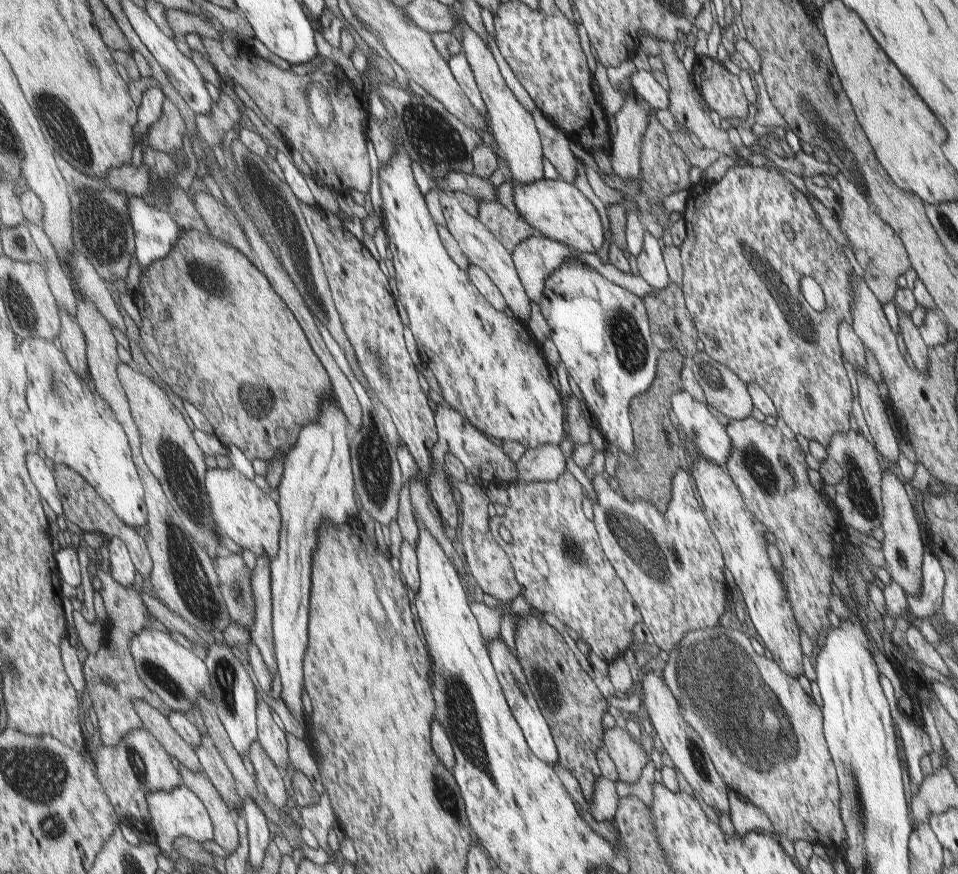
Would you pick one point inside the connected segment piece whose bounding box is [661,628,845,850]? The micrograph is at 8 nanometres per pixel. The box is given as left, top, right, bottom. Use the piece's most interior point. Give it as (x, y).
(747, 711)

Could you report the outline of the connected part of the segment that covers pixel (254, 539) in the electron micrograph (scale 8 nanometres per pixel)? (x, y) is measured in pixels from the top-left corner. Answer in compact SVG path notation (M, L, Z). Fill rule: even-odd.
M237 468L209 469L206 487L210 494L211 512L219 526L220 534L229 537L243 550L250 550L258 557L277 558L280 549L282 512L270 493L259 488L253 480L243 476Z

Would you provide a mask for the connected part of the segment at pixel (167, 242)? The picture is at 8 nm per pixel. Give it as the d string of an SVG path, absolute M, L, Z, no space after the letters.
M130 197L129 216L134 226L136 254L143 275L155 260L171 254L182 228L166 208L151 206L144 197Z

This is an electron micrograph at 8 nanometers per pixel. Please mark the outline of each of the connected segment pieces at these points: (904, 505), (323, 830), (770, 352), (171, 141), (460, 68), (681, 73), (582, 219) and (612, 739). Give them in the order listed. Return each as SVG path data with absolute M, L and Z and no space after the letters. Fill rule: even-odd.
M887 468L882 479L882 506L884 515L882 518L883 540L881 542L881 552L885 558L885 569L895 584L899 584L901 590L907 595L919 594L921 590L922 574L921 563L923 562L923 544L919 538L919 524L915 520L915 513L907 494L903 488L903 483L896 477L892 468Z
M328 793L322 794L319 797L319 804L300 808L299 811L304 826L309 828L315 834L315 838L319 840L319 847L325 852L331 852L329 832L334 830L335 822L338 822L331 796Z
M749 162L746 165L734 165L712 184L702 182L699 187L693 186L689 190L690 202L687 203L683 214L685 224L685 238L679 249L683 278L681 291L685 306L691 315L697 336L703 342L703 350L709 358L717 360L719 364L727 366L741 382L755 383L769 396L776 410L776 416L781 418L794 434L800 434L806 440L816 440L826 448L832 435L851 431L851 416L855 416L855 384L851 384L851 372L847 372L847 360L843 360L842 345L839 344L839 327L843 322L851 323L853 311L854 293L851 288L851 260L847 260L847 248L839 244L839 240L833 240L831 232L823 228L823 220L815 216L815 204L807 200L807 194L795 188L781 174L777 174L775 168L769 166L753 166ZM803 276L809 276L817 282L823 293L824 307L821 312L813 310L807 300L801 296L799 280Z
M165 97L163 116L157 124L151 126L148 134L148 145L158 152L175 155L183 148L183 138L187 135L187 124L179 112L179 108Z
M462 52L455 54L454 56L451 56L446 63L455 82L459 84L459 88L461 88L463 94L467 96L467 100L471 102L471 106L485 118L487 110L475 84L470 66L468 65L467 60L465 60L465 55Z
M659 41L660 58L664 68L664 73L667 77L667 82L669 90L667 90L668 96L668 110L675 118L675 121L681 126L685 126L686 130L693 132L695 138L703 144L705 148L711 148L717 150L720 156L727 156L733 160L733 162L738 161L742 156L739 155L737 150L729 139L727 134L725 134L724 128L715 128L708 112L701 107L701 104L697 101L694 94L692 93L693 86L690 85L691 79L688 78L689 74L683 68L681 60L678 59L677 54L675 54L675 48L670 41Z
M541 178L535 182L517 183L513 185L513 198L518 216L527 224L531 224L531 228L535 233L539 232L539 236L573 248L579 254L591 254L601 248L604 240L599 214L572 182L561 178Z
M619 727L607 728L603 739L604 751L611 758L617 778L625 784L633 784L639 778L641 769L649 762L645 750L630 737L627 731Z

